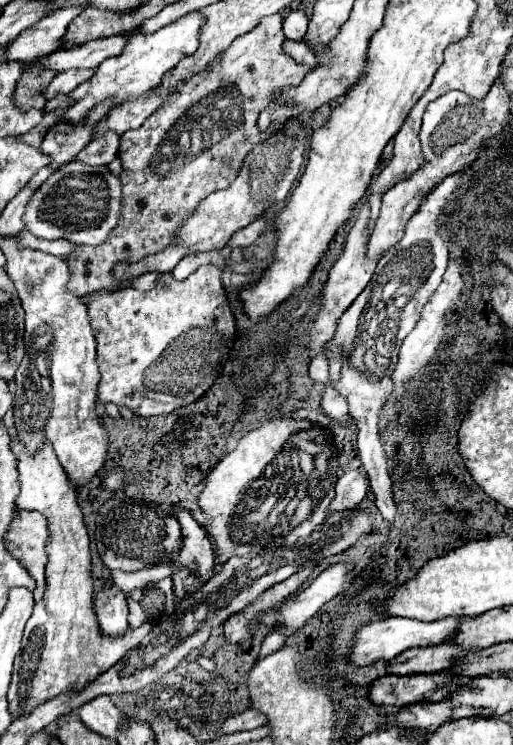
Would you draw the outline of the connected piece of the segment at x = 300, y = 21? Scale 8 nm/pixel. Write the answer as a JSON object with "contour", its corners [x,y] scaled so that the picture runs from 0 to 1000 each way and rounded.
{"contour":[[[573,13],[554,24],[554,46],[565,54],[589,54],[596,46],[600,21],[589,13]]]}

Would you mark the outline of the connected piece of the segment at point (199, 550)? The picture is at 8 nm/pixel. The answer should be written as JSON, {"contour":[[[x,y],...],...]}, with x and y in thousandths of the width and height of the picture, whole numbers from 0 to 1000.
{"contour":[[[335,679],[339,695],[355,709],[355,738],[331,754],[355,754],[355,765],[339,765],[339,797],[347,803],[382,795],[417,770],[417,744],[402,711],[351,679]]]}

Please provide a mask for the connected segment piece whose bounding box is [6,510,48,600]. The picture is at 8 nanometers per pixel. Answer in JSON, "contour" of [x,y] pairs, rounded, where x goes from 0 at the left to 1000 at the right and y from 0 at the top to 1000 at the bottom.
{"contour":[[[35,685],[27,698],[19,701],[19,717],[12,717],[12,736],[55,770],[70,779],[66,803],[78,805],[86,797],[86,757],[90,757],[90,722],[94,722],[94,701],[74,687]]]}

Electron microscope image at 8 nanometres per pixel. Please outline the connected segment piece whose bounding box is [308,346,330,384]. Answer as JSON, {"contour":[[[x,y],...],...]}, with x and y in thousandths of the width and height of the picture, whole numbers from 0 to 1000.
{"contour":[[[635,464],[628,467],[628,475],[624,475],[620,481],[608,481],[600,502],[604,502],[604,507],[608,507],[612,513],[624,513],[624,515],[643,513],[643,505],[639,505],[639,486],[635,486]]]}

